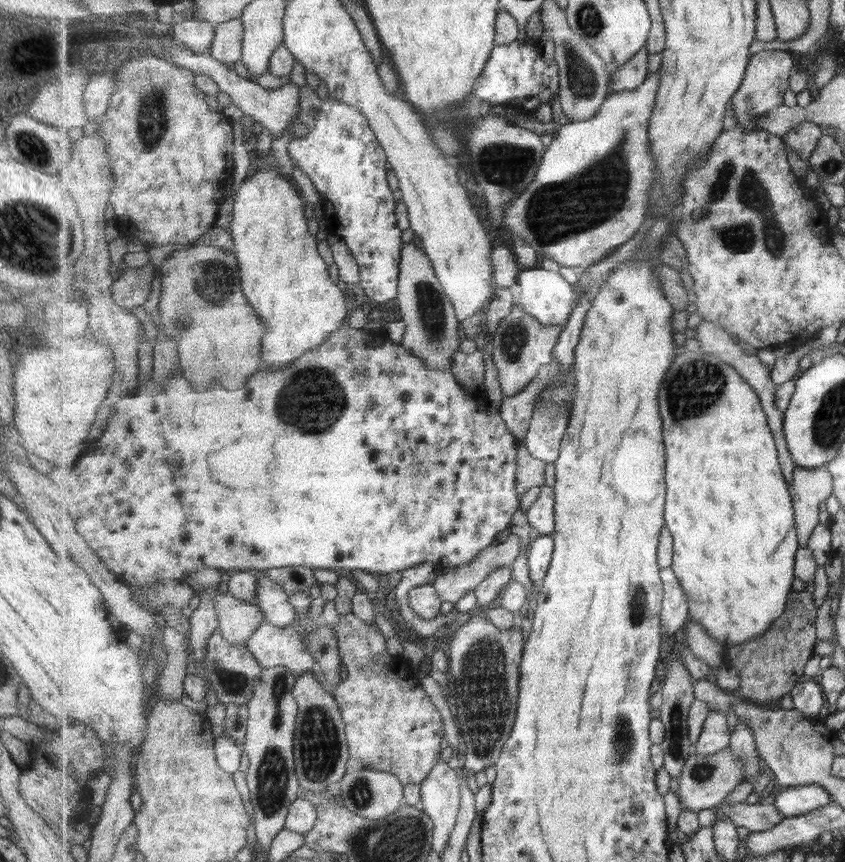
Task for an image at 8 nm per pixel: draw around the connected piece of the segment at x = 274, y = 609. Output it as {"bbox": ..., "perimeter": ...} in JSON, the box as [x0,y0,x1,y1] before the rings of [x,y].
{"bbox":[258,575,299,627],"perimeter":[[[269,575],[258,578],[258,605],[266,620],[273,626],[291,627],[299,619],[296,608],[290,603],[285,589]]]}

